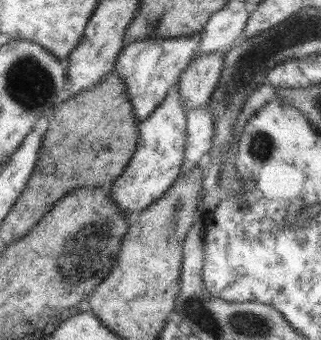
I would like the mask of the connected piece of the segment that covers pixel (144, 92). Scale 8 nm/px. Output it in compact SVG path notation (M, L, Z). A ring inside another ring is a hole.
M200 33L184 35L183 37L169 37L126 43L120 49L114 62L114 72L127 86L127 96L138 121L147 119L153 110L165 99L169 91L179 81L179 76L193 61L195 50L200 42Z

